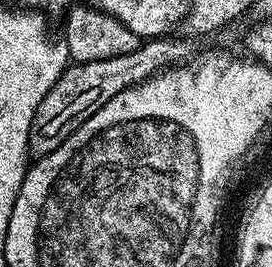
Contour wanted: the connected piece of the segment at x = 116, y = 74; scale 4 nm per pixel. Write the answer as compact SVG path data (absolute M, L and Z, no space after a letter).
M159 37L143 42L132 53L124 53L124 57L107 57L105 61L87 63L71 62L56 85L48 89L48 97L40 101L36 117L32 117L32 129L28 133L30 155L45 157L52 154L61 143L68 141L68 137L72 137L72 133L76 133L76 129L80 129L80 125L84 125L84 121L88 121L88 117L92 117L92 113L108 105L112 97L145 79L151 79L167 67L176 67L193 60L194 47L190 44L193 42L186 37L174 38Z

